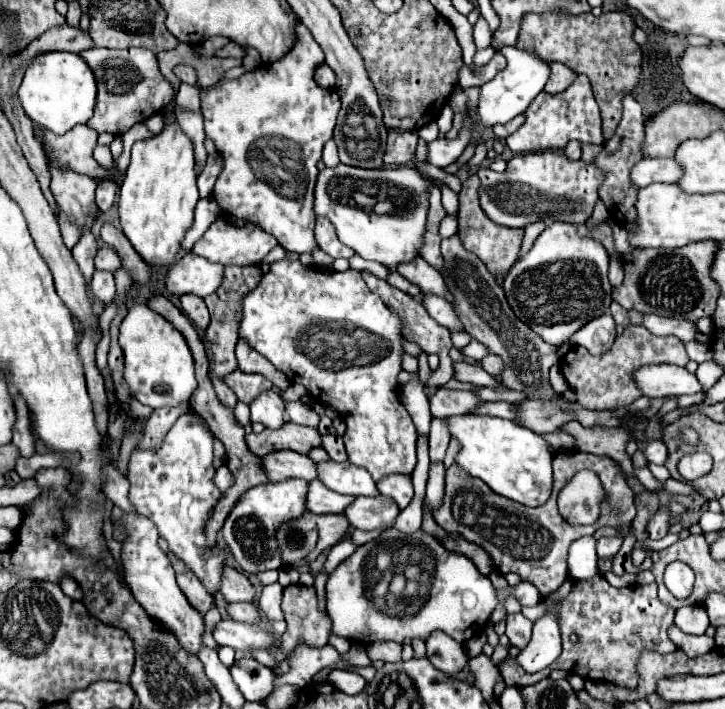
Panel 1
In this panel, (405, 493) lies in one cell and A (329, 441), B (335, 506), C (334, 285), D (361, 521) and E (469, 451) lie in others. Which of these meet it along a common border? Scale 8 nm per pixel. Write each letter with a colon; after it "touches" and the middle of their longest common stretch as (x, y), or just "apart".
A: apart
B: apart
C: touches (391, 474)
D: touches (391, 499)
E: apart

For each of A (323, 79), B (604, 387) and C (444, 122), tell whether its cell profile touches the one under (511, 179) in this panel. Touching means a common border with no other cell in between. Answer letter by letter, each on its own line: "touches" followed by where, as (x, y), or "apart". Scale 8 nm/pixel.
A: apart
B: apart
C: apart

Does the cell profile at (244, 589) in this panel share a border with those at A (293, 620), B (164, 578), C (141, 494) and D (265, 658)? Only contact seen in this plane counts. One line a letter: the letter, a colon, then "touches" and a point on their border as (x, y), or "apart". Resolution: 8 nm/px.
A: apart
B: apart
C: touches (220, 578)
D: apart

